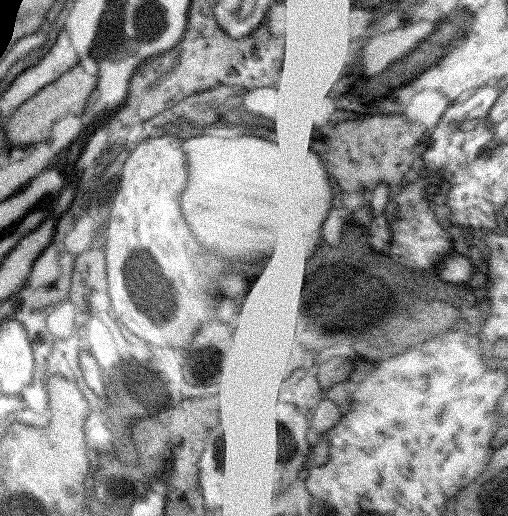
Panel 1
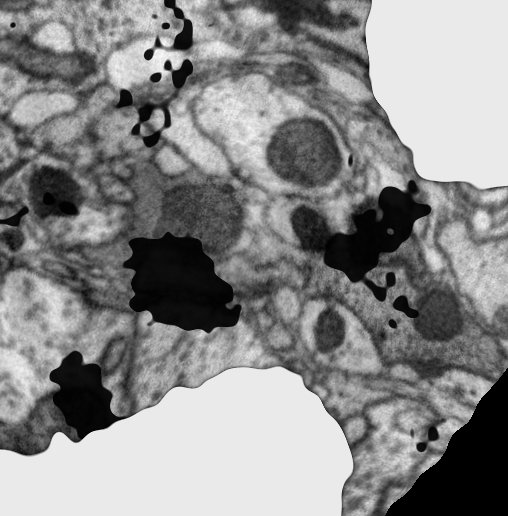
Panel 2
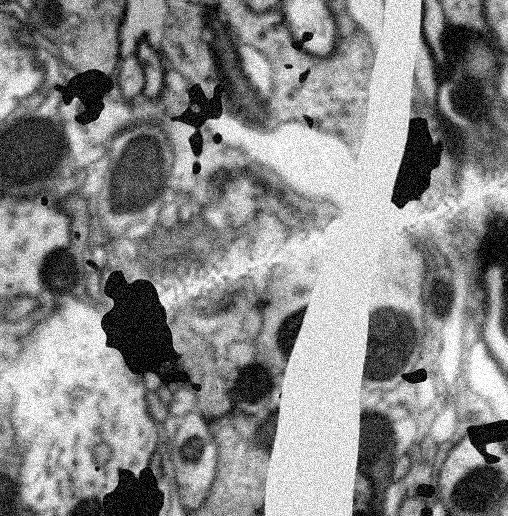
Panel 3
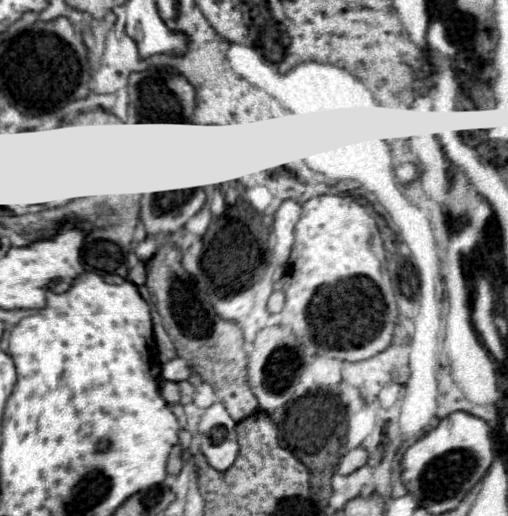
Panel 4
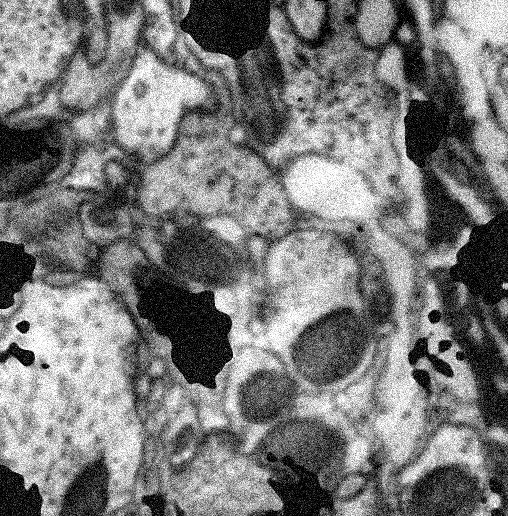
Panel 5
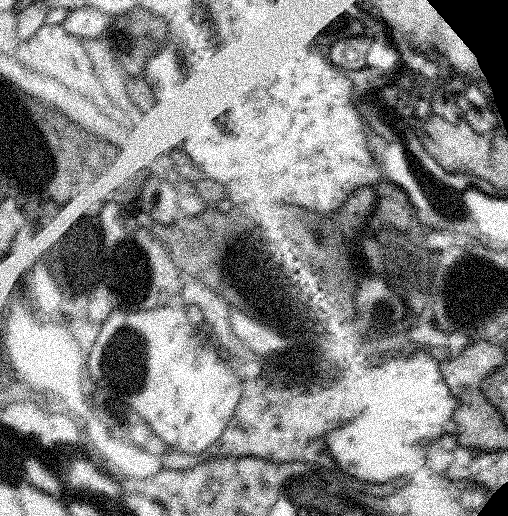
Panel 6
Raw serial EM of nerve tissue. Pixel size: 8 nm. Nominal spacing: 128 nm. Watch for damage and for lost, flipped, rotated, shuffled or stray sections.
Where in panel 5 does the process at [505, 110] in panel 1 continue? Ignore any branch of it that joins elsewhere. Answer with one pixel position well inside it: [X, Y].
[147, 108]

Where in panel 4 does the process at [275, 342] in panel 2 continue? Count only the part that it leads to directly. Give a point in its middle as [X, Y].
[171, 395]

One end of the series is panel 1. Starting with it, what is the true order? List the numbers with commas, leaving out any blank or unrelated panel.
1, 2, 3, 4, 5, 6

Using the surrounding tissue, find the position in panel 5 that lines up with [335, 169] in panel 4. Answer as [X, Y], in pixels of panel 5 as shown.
[319, 202]

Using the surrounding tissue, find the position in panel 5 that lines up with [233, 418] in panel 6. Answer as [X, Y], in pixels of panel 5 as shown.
[280, 236]

